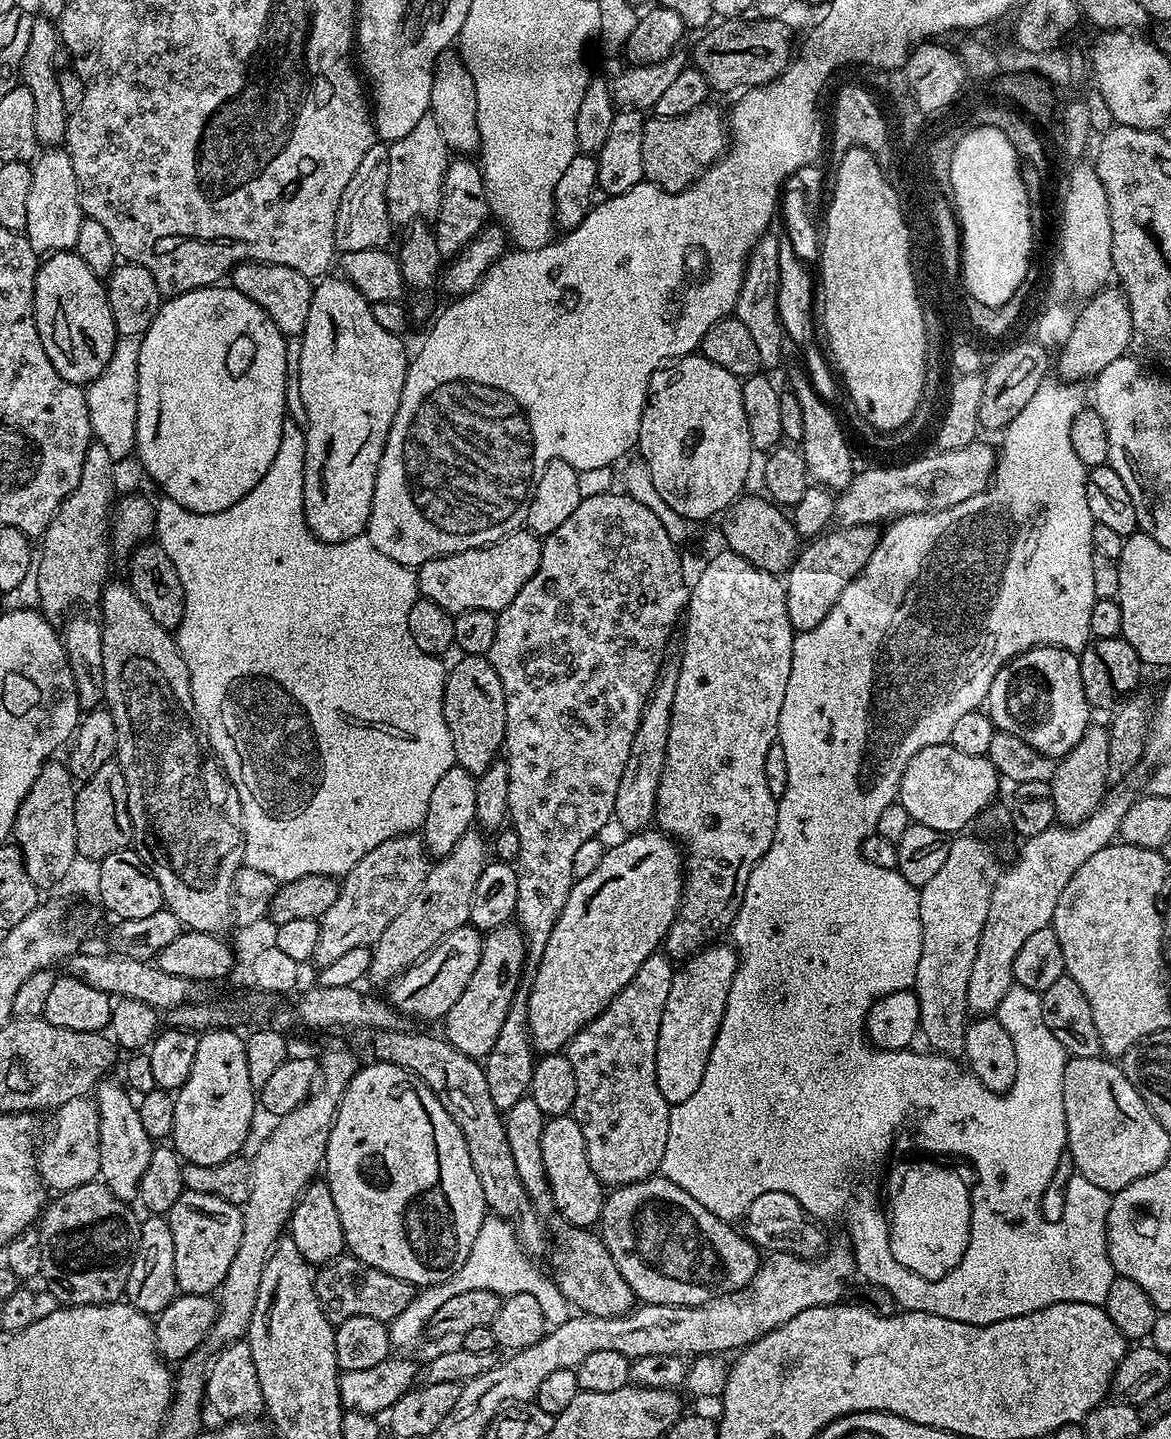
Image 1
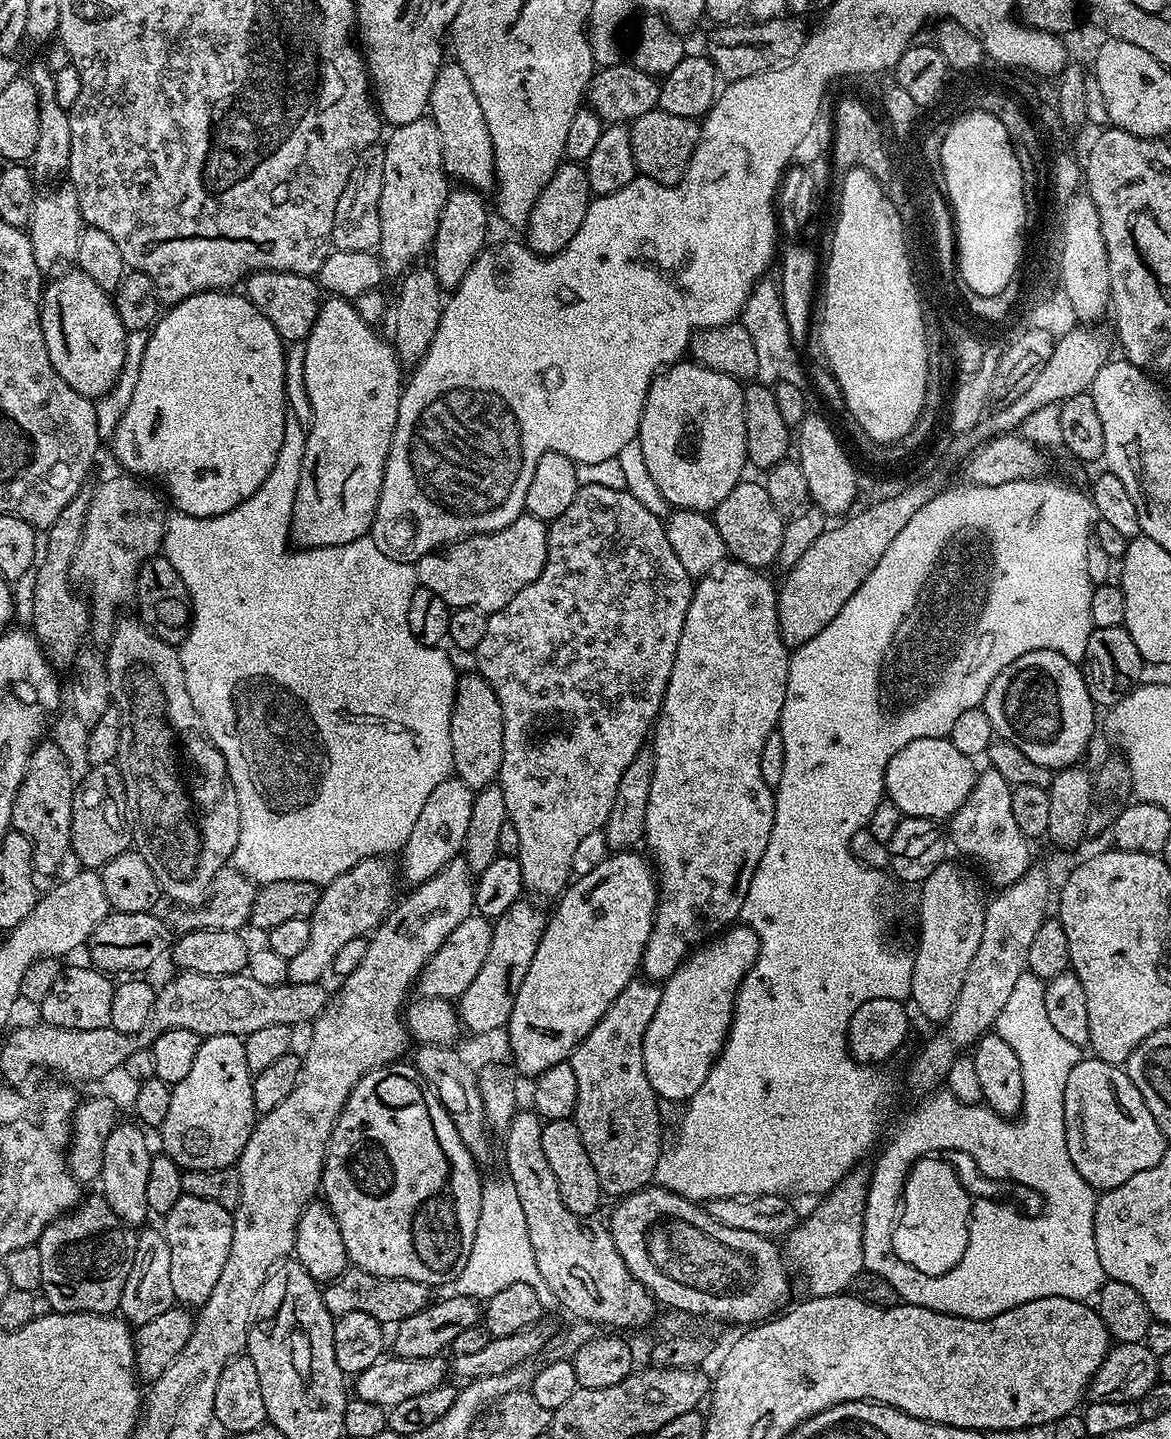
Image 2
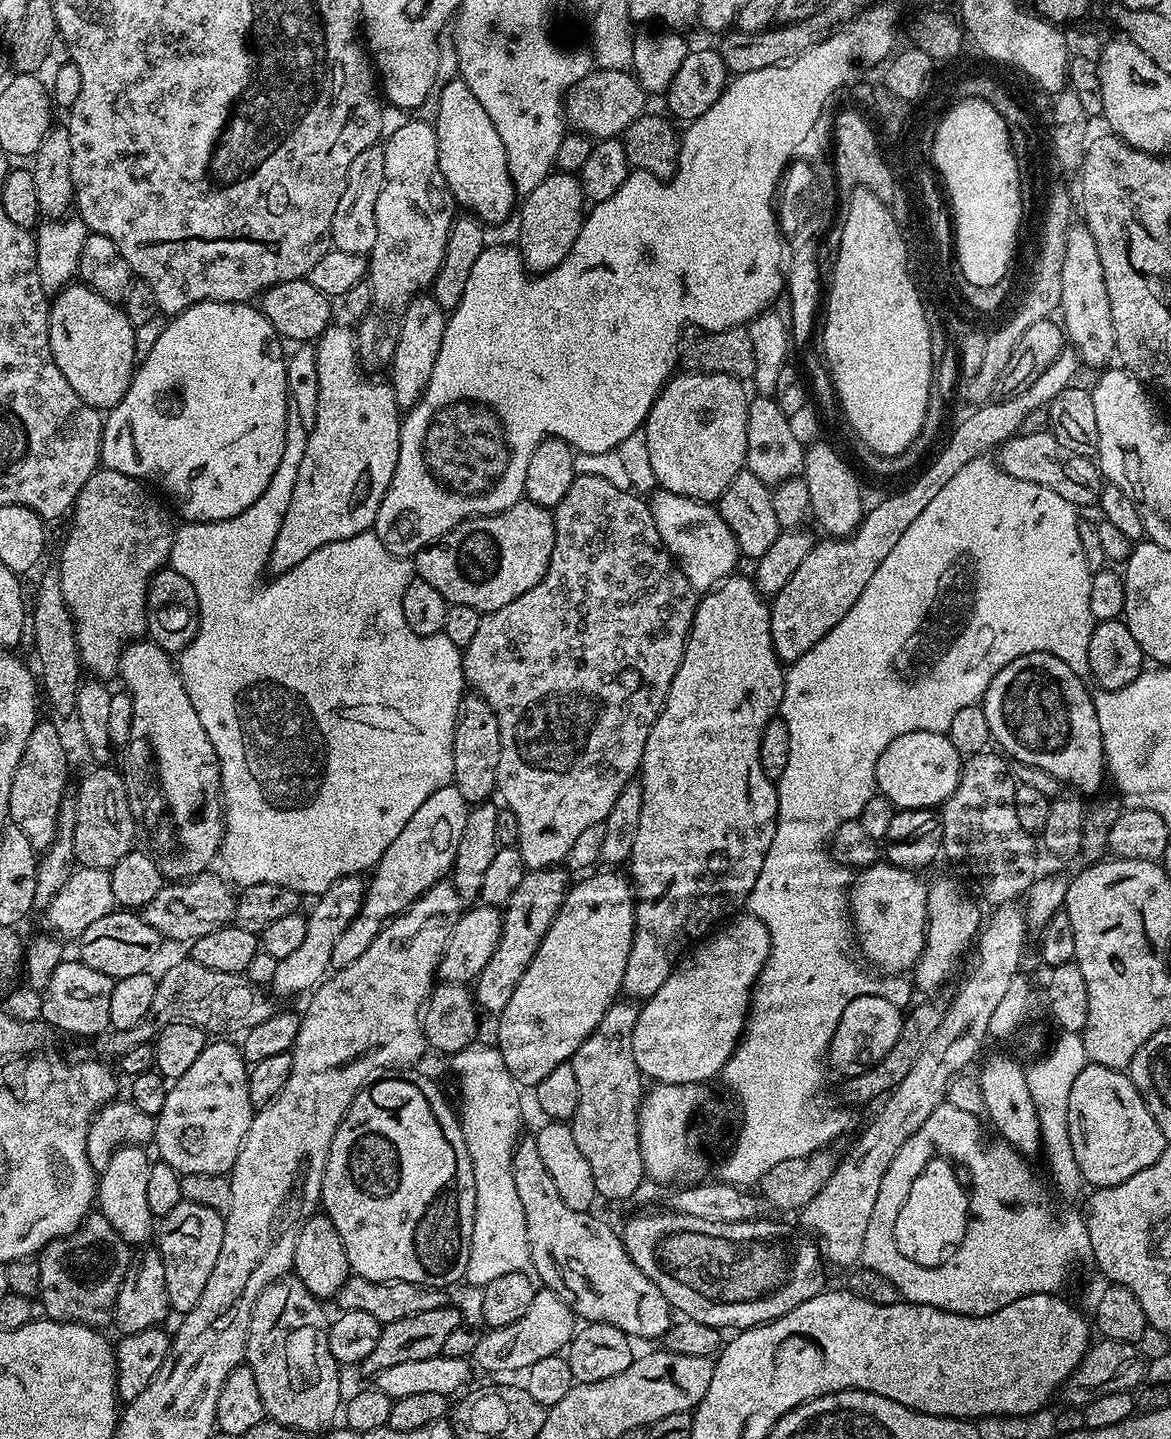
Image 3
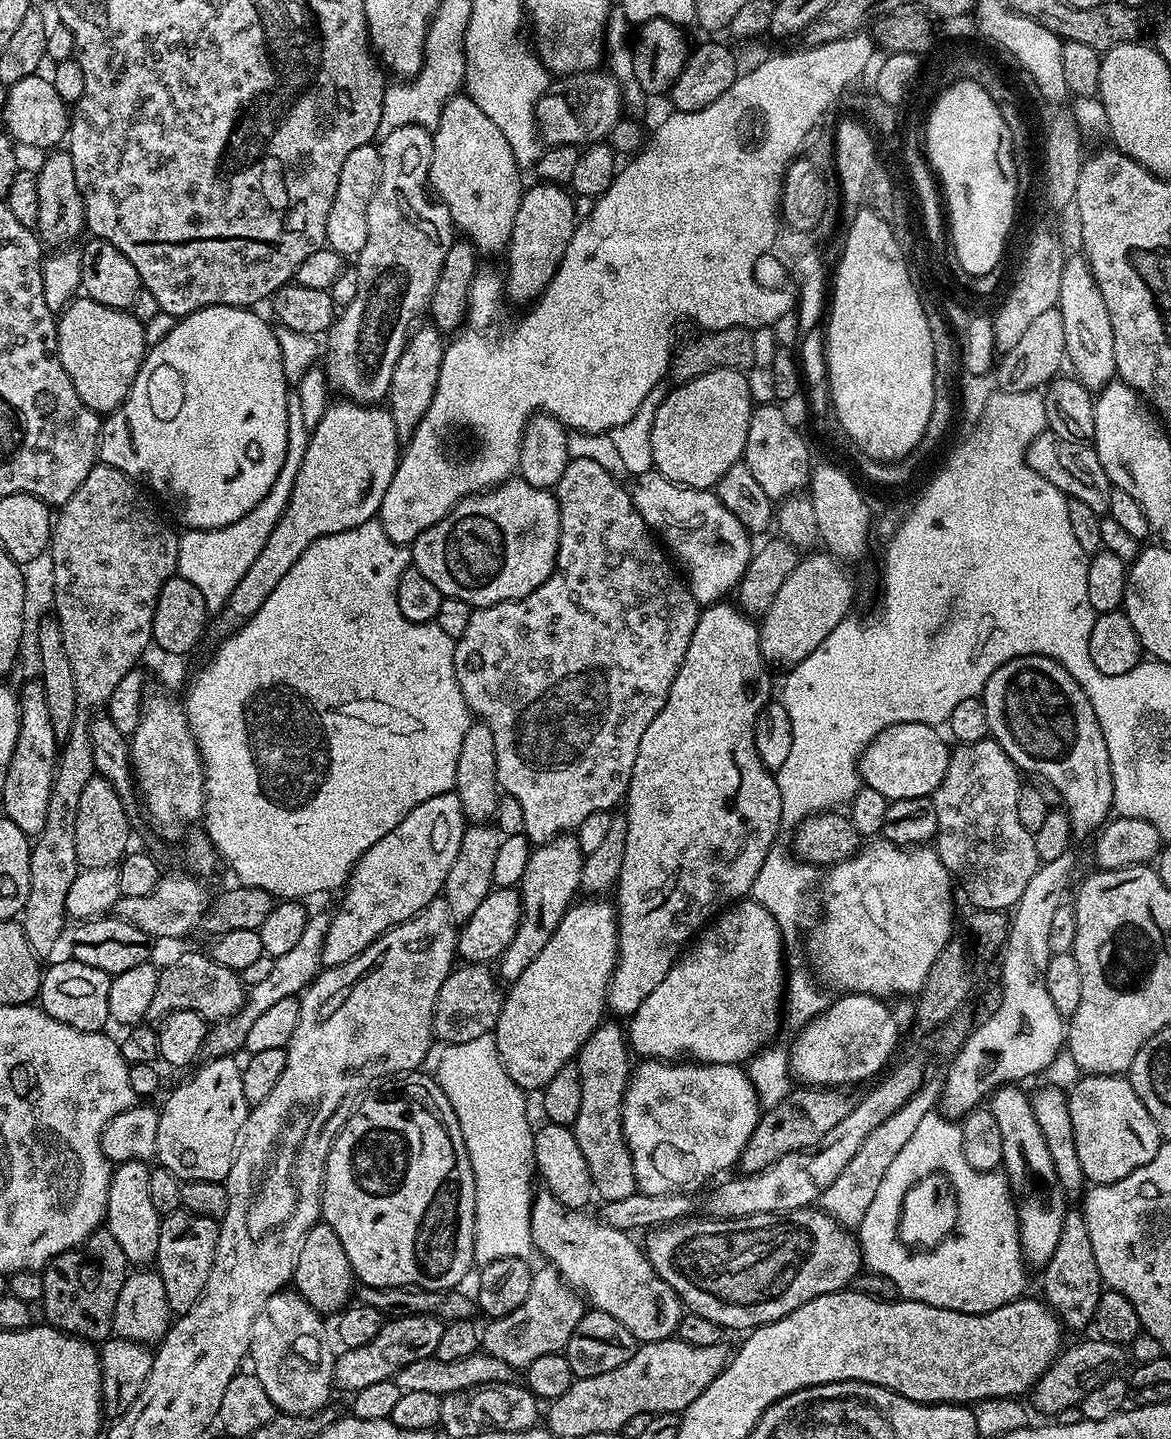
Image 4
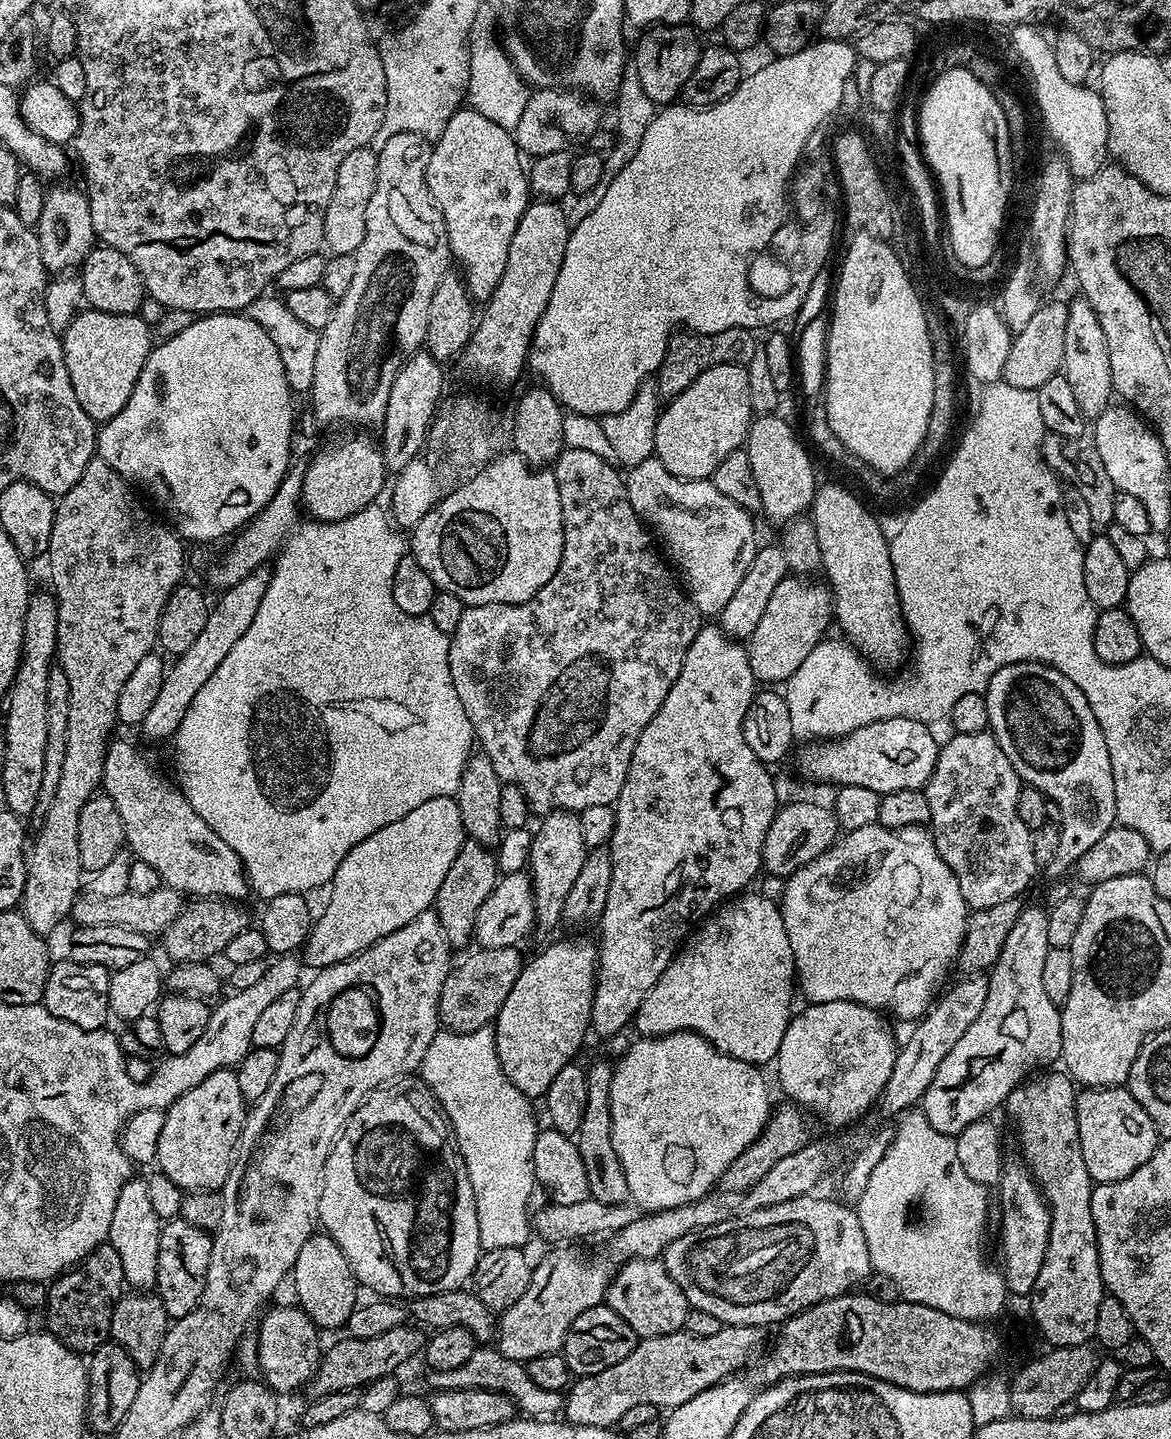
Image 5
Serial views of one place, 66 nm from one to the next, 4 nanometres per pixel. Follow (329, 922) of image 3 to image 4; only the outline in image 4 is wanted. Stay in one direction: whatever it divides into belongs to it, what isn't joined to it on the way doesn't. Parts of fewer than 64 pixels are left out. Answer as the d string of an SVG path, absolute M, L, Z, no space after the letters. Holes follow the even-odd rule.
M313 911L308 917L306 931L302 933L301 940L287 954L273 959L270 974L266 974L264 981L253 984L247 989L245 1002L239 1012L209 1027L208 1036L204 1040L204 1052L209 1057L232 1056L236 1054L236 1051L239 1053L244 1047L246 1033L250 1031L254 1018L260 1017L268 1007L274 1006L274 1002L282 1002L282 998L299 997L304 989L316 979L322 968L320 955L322 954L322 942L328 933L329 919L327 911L325 913Z

